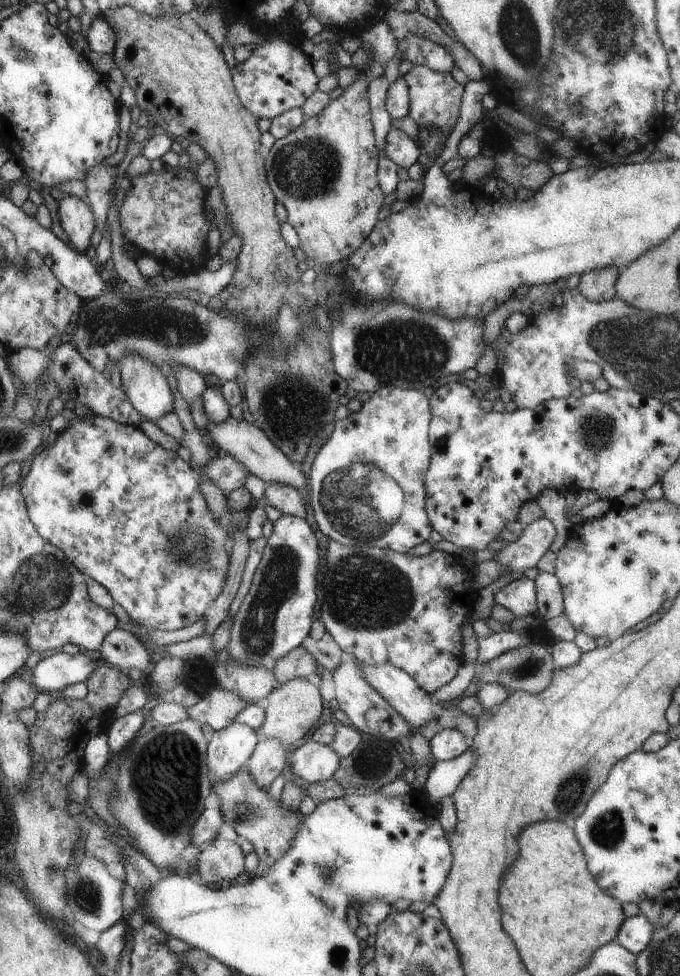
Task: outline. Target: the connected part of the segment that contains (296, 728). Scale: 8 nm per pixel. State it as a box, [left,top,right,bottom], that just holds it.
[254,678,323,745]

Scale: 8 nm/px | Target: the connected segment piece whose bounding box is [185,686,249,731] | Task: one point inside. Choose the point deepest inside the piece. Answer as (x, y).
(217, 708)

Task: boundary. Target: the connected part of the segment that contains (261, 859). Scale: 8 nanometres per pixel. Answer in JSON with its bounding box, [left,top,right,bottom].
[211,767,302,876]

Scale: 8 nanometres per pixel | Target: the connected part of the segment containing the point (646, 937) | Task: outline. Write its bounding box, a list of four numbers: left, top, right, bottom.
[614,914,653,955]

